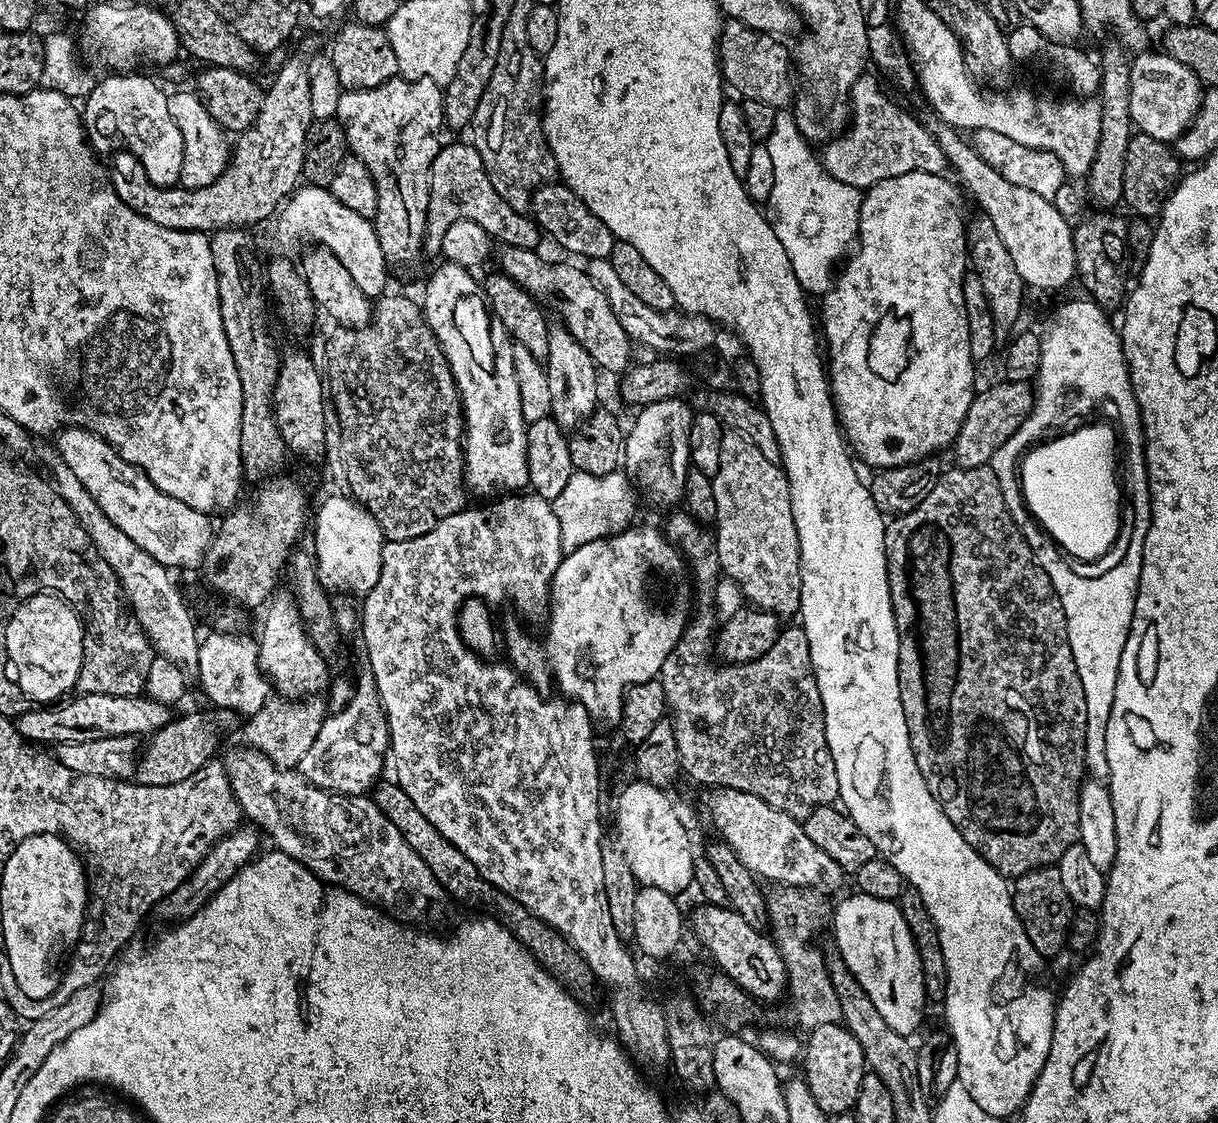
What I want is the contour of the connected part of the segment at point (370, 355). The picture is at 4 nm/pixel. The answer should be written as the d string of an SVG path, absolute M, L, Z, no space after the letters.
M384 294L375 301L372 310L372 319L368 323L363 324L361 328L345 328L343 326L337 327L335 330L337 332L332 332L326 336L327 344L325 346L325 358L327 360L326 367L326 377L330 382L330 390L332 391L333 404L336 407L338 420L341 422L342 430L342 456L344 459L345 466L345 476L349 480L349 490L351 495L354 497L357 504L360 504L366 511L371 514L374 519L377 520L378 526L381 528L383 535L387 537L388 540L409 540L410 538L418 538L422 534L426 534L426 530L430 530L434 525L439 524L442 518L446 518L450 514L455 512L461 512L466 506L466 465L464 462L464 449L462 447L462 441L464 439L464 414L460 406L460 391L456 388L456 383L452 377L452 371L448 368L448 363L444 357L444 351L441 350L439 342L436 340L436 336L432 333L428 321L424 318L424 313L422 311L421 305L416 304L412 300L407 300L404 296L388 296L389 294Z

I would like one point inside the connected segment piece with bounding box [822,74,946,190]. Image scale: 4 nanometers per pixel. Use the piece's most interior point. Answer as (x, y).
(884, 140)

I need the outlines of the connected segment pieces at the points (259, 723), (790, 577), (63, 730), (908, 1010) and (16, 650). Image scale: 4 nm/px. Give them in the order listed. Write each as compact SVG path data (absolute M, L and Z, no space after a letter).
M269 698L261 709L250 716L244 728L247 743L257 752L263 752L278 768L295 769L306 750L318 737L319 728L326 717L324 704L316 698Z
M731 430L722 438L722 462L718 474L712 477L716 518L714 535L720 571L725 577L736 580L743 599L749 605L773 612L777 618L795 617L800 610L800 543L794 526L794 514L790 506L790 486L783 467L777 461L766 458L752 440Z
M76 694L73 695L73 700L70 700L71 698L65 699L63 702L56 702L53 703L51 706L32 706L29 707L27 712L21 712L18 719L15 721L16 728L19 730L21 735L23 735L26 740L30 742L35 742L35 740L38 740L40 743L39 745L42 746L48 746L46 744L50 743L51 740L56 740L55 743L57 745L61 744L69 744L70 742L86 742L87 740L96 740L100 736L134 736L137 738L144 738L147 737L149 734L157 732L159 728L162 726L166 726L173 720L174 718L174 712L169 705L164 704L161 701L153 700L151 696L147 694L141 694L139 696L111 696L110 694Z
M851 894L840 905L835 905L830 928L836 931L835 951L846 962L850 974L858 978L862 990L870 994L870 1002L878 1009L878 1014L886 1018L890 1030L906 1037L924 1020L924 975L914 938L902 918L899 903Z
M41 592L20 604L6 628L9 665L29 701L50 704L73 691L83 662L85 628L75 608L57 593Z

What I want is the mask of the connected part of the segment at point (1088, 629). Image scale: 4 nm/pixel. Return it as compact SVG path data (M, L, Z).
M1043 406L1033 407L1032 413L1028 415L1032 424L1022 422L1018 430L1000 448L992 453L992 463L990 467L998 478L1002 486L1002 494L1006 498L1006 506L1014 518L1014 522L1022 530L1026 542L1032 547L1032 553L1036 555L1037 562L1046 570L1050 582L1054 586L1056 593L1060 595L1062 610L1066 614L1066 630L1070 638L1070 650L1074 654L1074 662L1078 670L1078 678L1082 678L1082 694L1086 694L1086 742L1084 743L1084 767L1085 769L1098 770L1105 769L1105 742L1106 742L1106 722L1110 718L1110 706L1116 697L1116 683L1118 682L1118 670L1120 669L1120 659L1122 650L1126 646L1128 628L1132 624L1134 614L1134 602L1136 601L1136 591L1140 585L1140 571L1142 570L1142 550L1144 549L1144 539L1148 533L1148 527L1152 521L1152 499L1148 493L1148 471L1144 465L1144 434L1145 431L1140 427L1140 410L1135 406L1120 407L1120 416L1124 416L1124 436L1128 436L1128 456L1132 456L1132 500L1136 500L1136 536L1132 536L1132 548L1128 548L1128 556L1124 556L1124 564L1116 568L1116 572L1108 572L1108 576L1100 576L1100 580L1076 580L1072 572L1064 572L1064 568L1052 568L1052 544L1032 528L1032 520L1024 516L1024 508L1020 508L1020 492L1016 492L1016 476L1012 476L1012 464L1016 464L1016 452L1052 420L1052 412L1047 412Z

